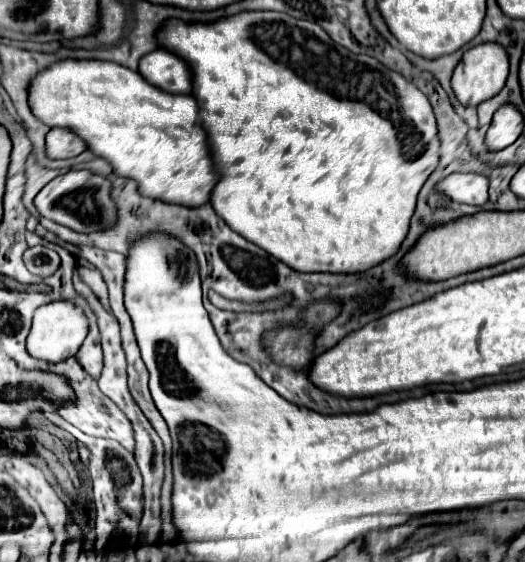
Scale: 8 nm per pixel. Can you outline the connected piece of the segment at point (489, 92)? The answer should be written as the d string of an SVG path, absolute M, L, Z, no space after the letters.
M483 43L479 47L471 47L469 51L465 51L463 59L453 71L451 87L459 103L463 103L465 107L477 107L479 103L491 99L503 89L507 73L509 73L509 59L507 59L505 49L497 43Z

